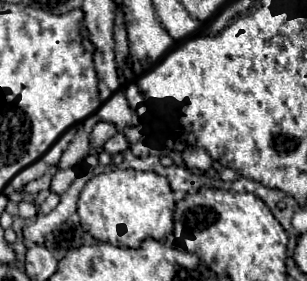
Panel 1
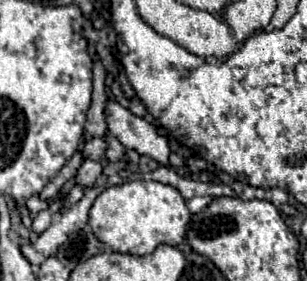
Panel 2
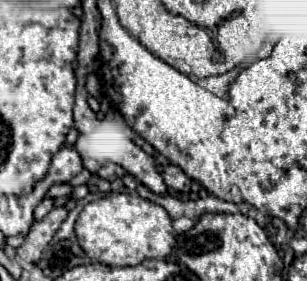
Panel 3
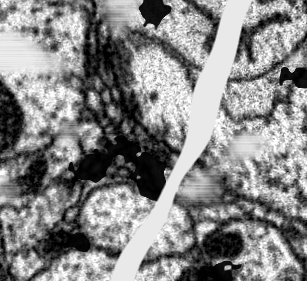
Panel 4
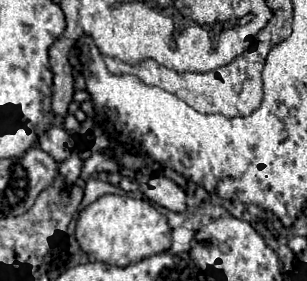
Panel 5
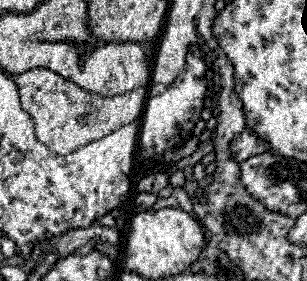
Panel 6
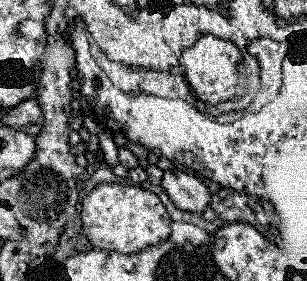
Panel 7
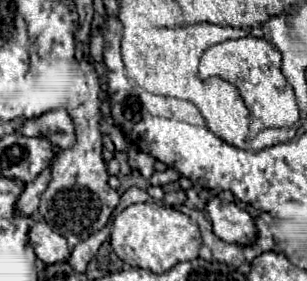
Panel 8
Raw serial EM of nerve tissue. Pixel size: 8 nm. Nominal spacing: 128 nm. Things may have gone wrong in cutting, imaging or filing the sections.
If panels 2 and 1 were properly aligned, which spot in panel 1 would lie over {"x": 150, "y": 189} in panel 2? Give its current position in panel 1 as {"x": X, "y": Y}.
{"x": 141, "y": 179}

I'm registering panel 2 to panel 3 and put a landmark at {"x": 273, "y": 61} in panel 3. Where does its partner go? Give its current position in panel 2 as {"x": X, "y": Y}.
{"x": 286, "y": 45}

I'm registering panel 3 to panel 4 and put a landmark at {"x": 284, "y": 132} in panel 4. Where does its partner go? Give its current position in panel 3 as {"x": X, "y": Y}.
{"x": 257, "y": 128}

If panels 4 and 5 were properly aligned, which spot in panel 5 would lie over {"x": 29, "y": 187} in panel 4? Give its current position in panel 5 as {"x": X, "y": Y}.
{"x": 18, "y": 207}

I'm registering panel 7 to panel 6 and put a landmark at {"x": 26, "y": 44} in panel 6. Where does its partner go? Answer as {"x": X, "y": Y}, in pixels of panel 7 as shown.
{"x": 270, "y": 3}

